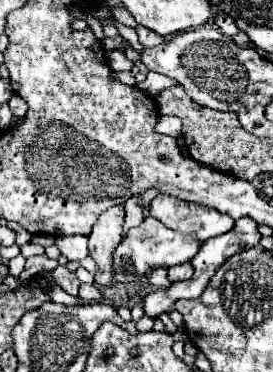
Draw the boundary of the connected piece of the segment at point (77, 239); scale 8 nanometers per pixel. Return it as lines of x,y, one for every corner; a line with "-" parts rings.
80,234
56,238
56,246
68,260
84,260
88,256
88,238

